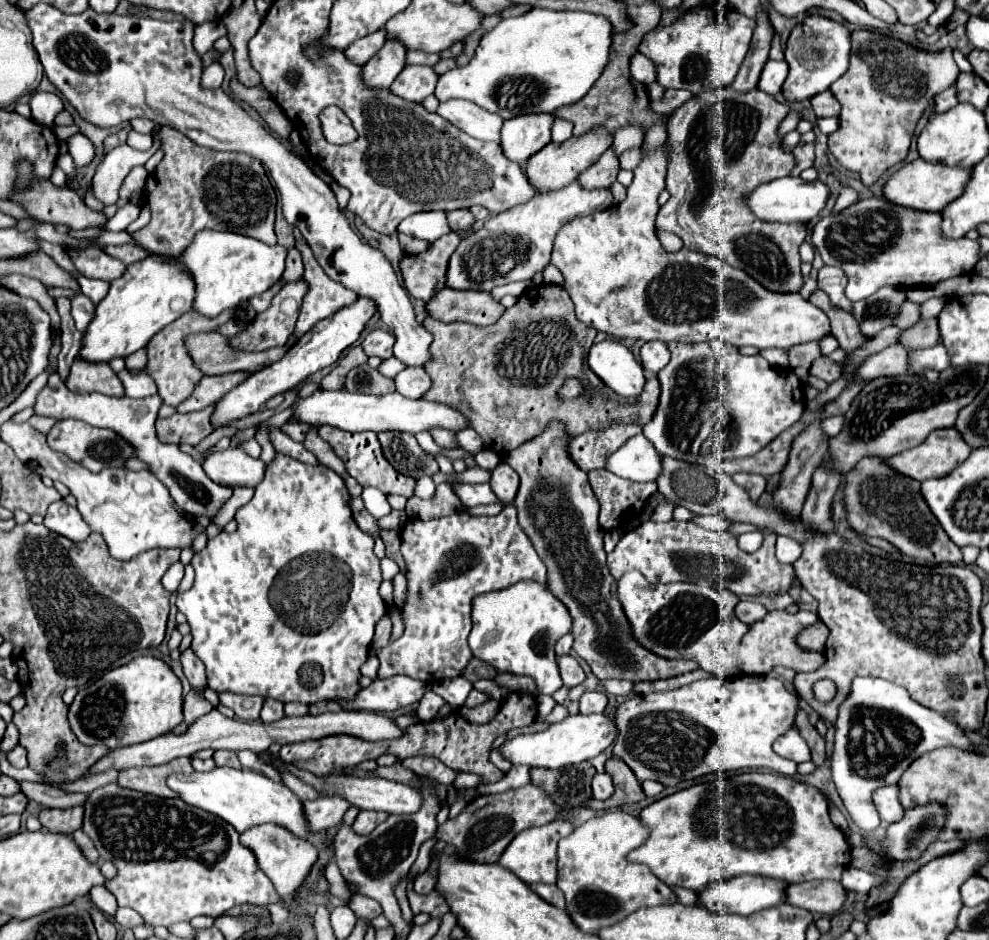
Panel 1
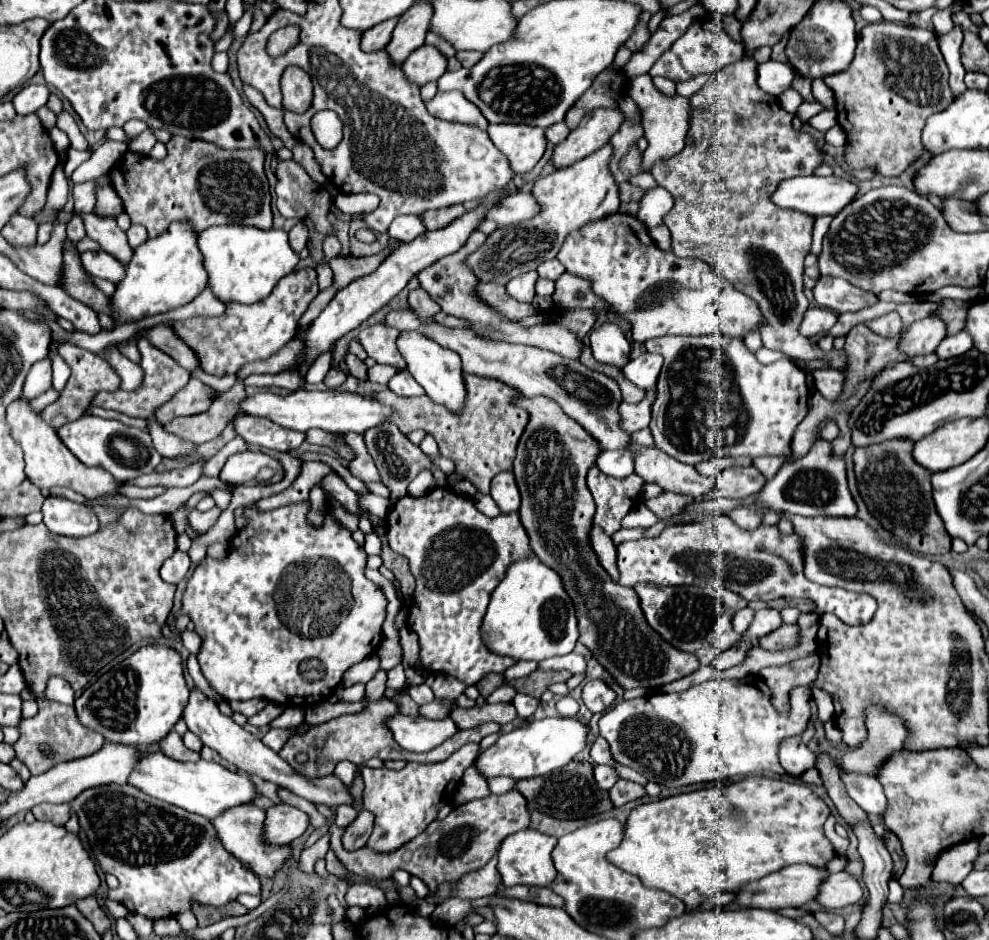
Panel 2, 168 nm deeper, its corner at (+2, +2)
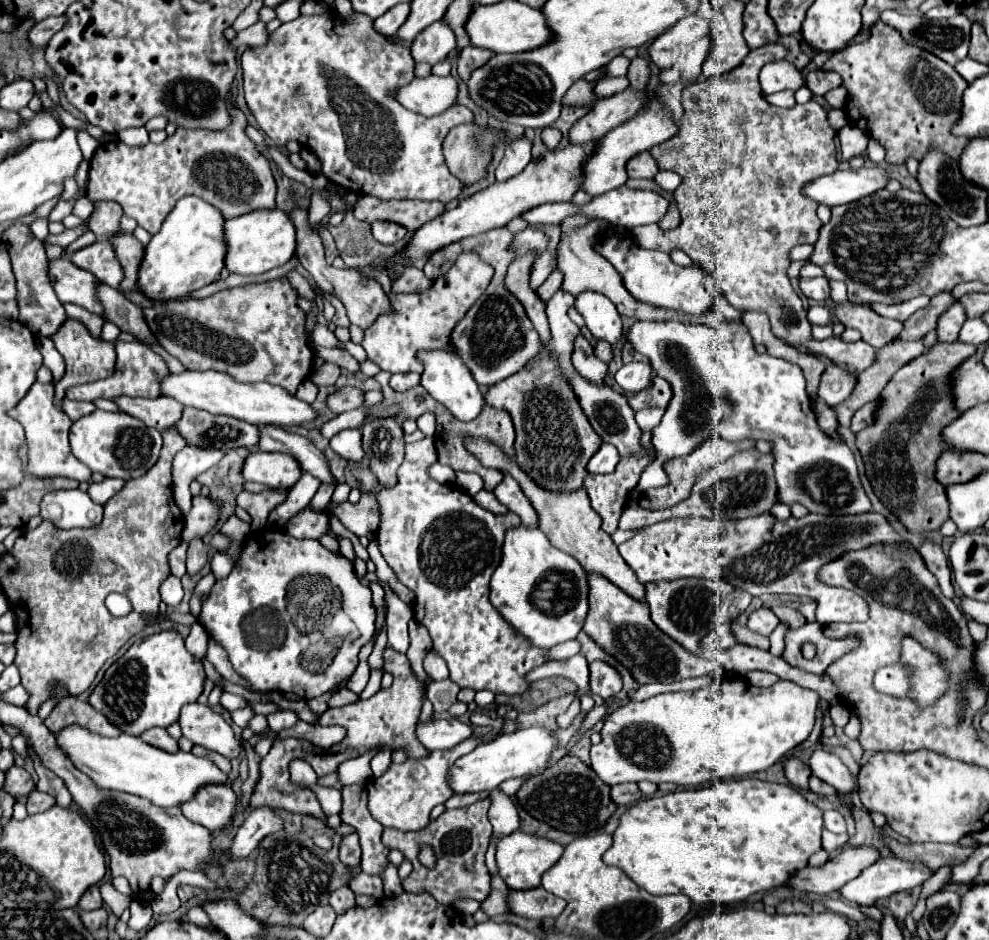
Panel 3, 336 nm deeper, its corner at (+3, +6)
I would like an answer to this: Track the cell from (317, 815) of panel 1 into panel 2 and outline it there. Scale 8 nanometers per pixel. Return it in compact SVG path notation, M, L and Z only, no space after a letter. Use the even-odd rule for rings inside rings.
M275 804L267 810L265 842L289 844L309 828L309 816L293 806Z

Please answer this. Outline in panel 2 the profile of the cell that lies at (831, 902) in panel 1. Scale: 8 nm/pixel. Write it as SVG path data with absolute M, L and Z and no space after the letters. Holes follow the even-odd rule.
M839 872L839 874L829 874L821 882L821 888L815 900L827 910L837 910L837 908L855 904L861 896L863 896L863 890L859 882L847 872Z

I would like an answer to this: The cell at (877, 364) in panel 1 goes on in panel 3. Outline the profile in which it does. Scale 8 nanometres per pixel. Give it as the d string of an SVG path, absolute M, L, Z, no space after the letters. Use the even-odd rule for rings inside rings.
M956 302L952 308L948 308L948 312L942 314L942 318L938 320L938 342L956 342L958 340L958 332L964 324L966 316L964 316L964 306L960 302Z

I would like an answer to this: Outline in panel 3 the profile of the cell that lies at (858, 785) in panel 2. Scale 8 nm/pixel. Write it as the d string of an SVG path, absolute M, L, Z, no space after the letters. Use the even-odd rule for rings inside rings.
M822 748L814 750L808 760L808 766L812 770L812 776L816 774L816 778L834 786L838 792L852 792L852 788L856 786L854 778L850 776L850 770L842 764L842 760L834 754L824 752Z

